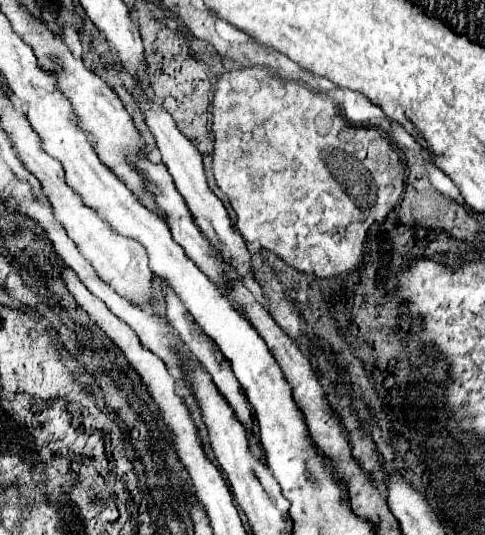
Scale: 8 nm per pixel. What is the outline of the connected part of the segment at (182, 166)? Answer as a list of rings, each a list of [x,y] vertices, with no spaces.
[[[127,80],[127,86],[129,86],[131,94],[139,100],[139,104],[143,108],[147,126],[149,126],[151,134],[155,136],[157,148],[159,148],[159,152],[163,156],[163,164],[167,166],[169,174],[173,176],[173,182],[175,182],[179,194],[183,196],[189,212],[193,214],[193,220],[197,222],[197,228],[205,234],[205,238],[209,240],[209,244],[213,248],[217,248],[217,252],[221,252],[221,256],[237,270],[237,274],[239,274],[241,280],[247,280],[247,278],[253,280],[251,252],[247,250],[247,244],[245,244],[243,236],[233,228],[233,224],[229,220],[229,214],[227,214],[223,202],[209,190],[207,178],[205,178],[205,170],[203,170],[203,162],[201,162],[201,156],[199,156],[197,148],[193,146],[193,142],[189,142],[177,130],[177,126],[173,126],[173,118],[169,118],[169,112],[163,110],[163,106],[155,102],[155,94],[153,94],[153,90],[149,86],[135,84],[135,82],[129,82],[129,80]]]

